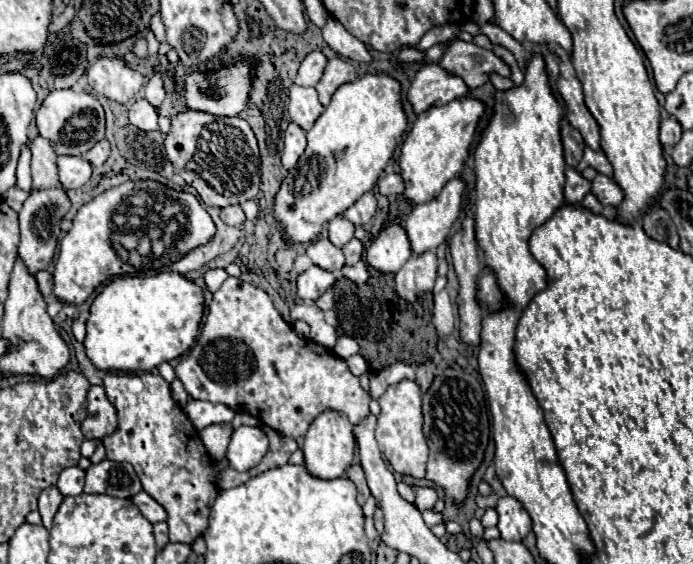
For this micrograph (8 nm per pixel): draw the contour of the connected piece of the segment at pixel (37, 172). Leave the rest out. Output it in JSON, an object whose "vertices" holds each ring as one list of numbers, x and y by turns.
{"vertices":[[36,137,30,143,32,151,32,191,60,187,56,153,44,137]]}

